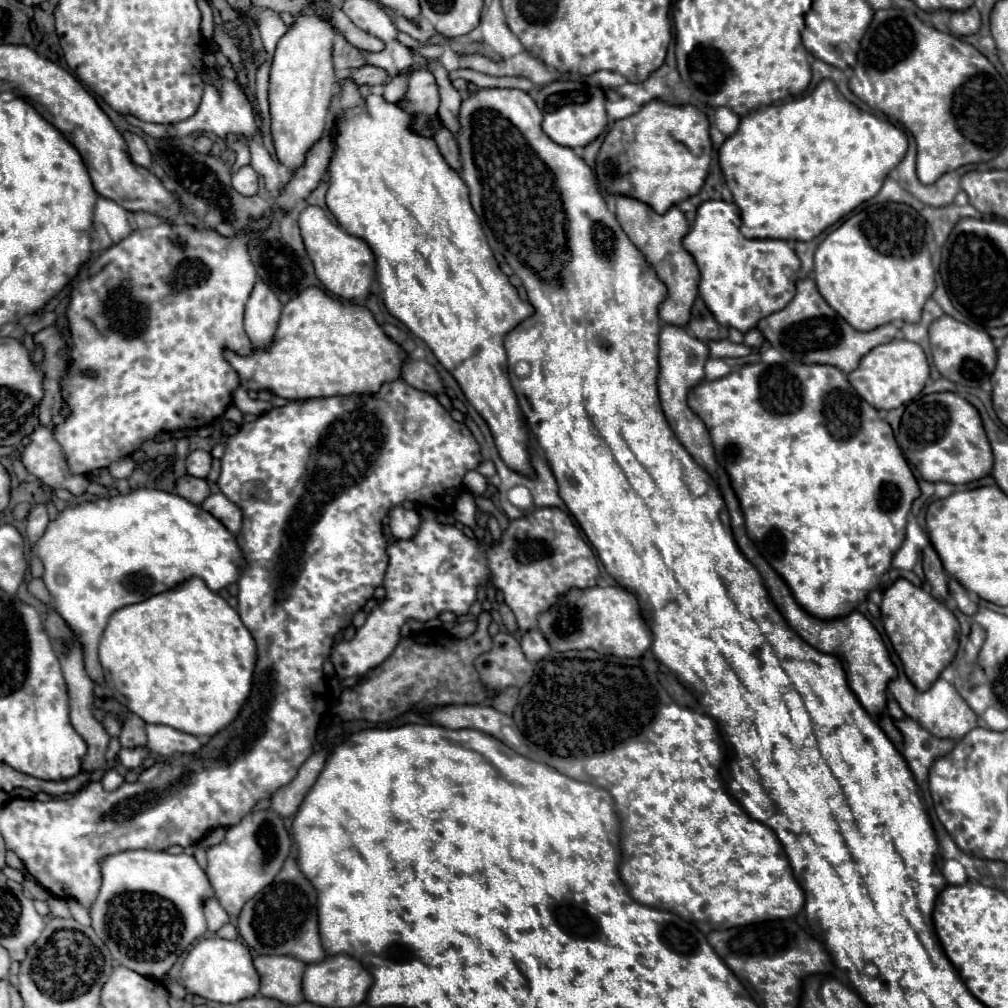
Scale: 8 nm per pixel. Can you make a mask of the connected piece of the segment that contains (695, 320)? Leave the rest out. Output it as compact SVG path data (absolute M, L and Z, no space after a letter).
M696 298L694 306L692 306L690 322L686 324L686 330L692 332L692 336L696 336L698 340L704 340L704 342L720 340L720 338L728 336L728 330L716 322L716 318L706 308L702 298Z

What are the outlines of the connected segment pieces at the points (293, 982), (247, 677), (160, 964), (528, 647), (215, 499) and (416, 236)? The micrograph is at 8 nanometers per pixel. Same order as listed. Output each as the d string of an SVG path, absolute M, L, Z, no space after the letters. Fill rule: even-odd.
M256 956L254 966L260 972L260 994L284 1004L304 1002L302 974L306 964L294 956Z
M192 578L172 592L162 592L140 604L116 610L100 640L100 664L108 686L120 694L114 694L114 698L138 714L146 724L164 724L198 738L212 738L236 720L250 696L256 644L238 612L230 608L222 596L208 590L202 580Z
M126 850L120 854L112 854L102 862L102 888L90 912L92 928L98 934L98 938L108 946L114 960L142 976L160 980L172 968L178 956L196 938L206 934L204 902L214 896L216 896L214 888L194 856L190 854L172 856L168 852L152 850Z
M528 630L524 636L522 636L522 650L524 650L524 656L530 660L530 662L540 662L540 660L544 660L548 654L550 654L550 650L552 650L552 646L550 646L550 642L542 636L542 632L540 630Z
M210 494L204 502L202 508L212 512L212 516L216 516L232 534L240 532L242 526L242 512L236 504L232 504L224 494Z
M340 78L338 86L336 106L332 108L334 152L328 166L328 210L348 234L366 240L372 248L386 310L428 344L440 364L458 380L468 402L490 426L502 460L516 472L524 472L528 468L528 434L508 380L504 336L534 310L518 298L516 288L502 274L484 238L480 220L470 206L468 188L460 174L448 166L434 138L414 132L414 118L398 104L386 102L372 86L358 86L352 78Z

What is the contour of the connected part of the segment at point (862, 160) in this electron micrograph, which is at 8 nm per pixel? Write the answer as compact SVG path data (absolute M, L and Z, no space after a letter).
M822 80L810 94L762 106L746 114L736 134L726 138L720 148L720 168L726 184L740 208L740 232L746 238L778 238L778 240L812 240L862 202L874 198L884 178L896 168L908 150L906 134L880 120L870 112L862 112L848 102L832 80Z

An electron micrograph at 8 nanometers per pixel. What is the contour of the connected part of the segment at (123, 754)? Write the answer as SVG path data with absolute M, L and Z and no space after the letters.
M122 748L120 750L120 754L118 754L118 758L120 758L120 762L126 766L126 768L140 768L142 766L142 762L144 762L144 758L148 756L148 748Z

